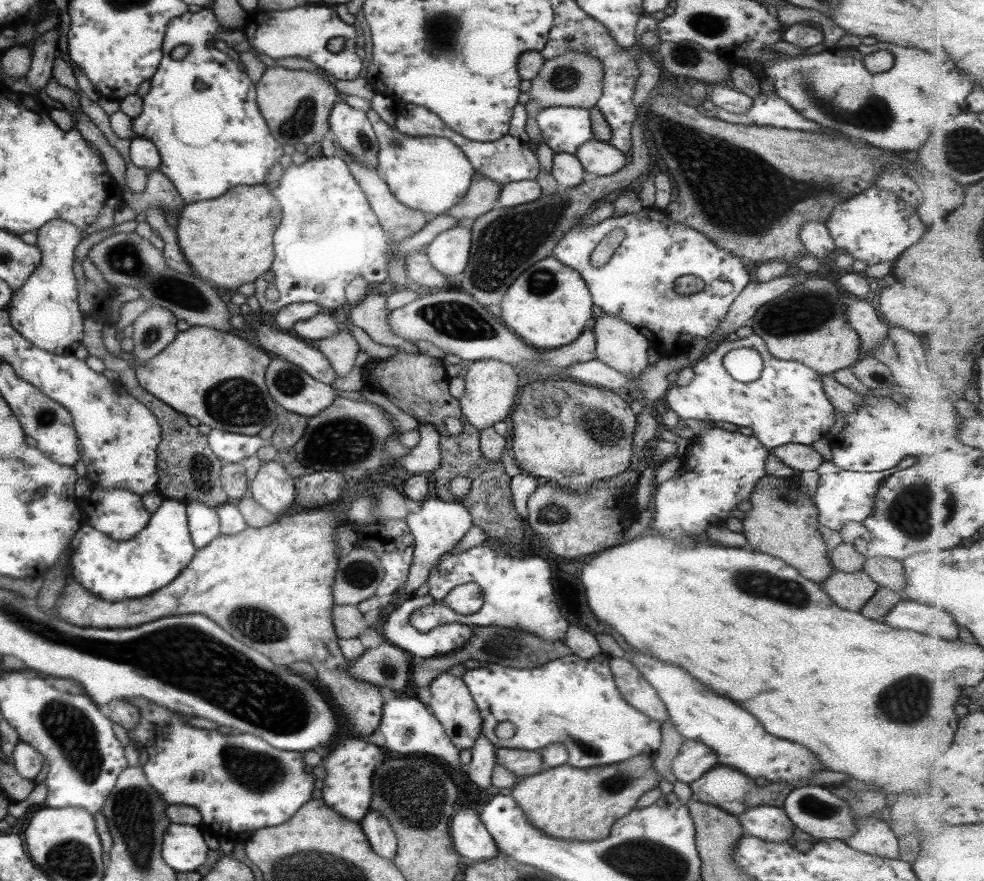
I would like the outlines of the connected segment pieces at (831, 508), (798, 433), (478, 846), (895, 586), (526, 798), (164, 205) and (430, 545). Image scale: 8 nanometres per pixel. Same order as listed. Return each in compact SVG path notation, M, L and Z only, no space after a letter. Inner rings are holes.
M915 456L905 457L899 461L893 468L885 471L874 472L850 472L840 470L831 461L823 461L815 472L819 475L817 487L810 493L812 502L818 510L817 520L821 526L826 526L829 530L839 530L843 522L863 522L873 512L873 501L875 493L879 489L882 481L903 468L915 464Z
M751 334L743 338L728 337L700 358L692 367L693 379L687 386L671 385L665 394L667 407L681 422L687 418L729 422L741 428L751 428L752 435L765 448L783 444L809 446L827 437L835 418L834 407L826 400L820 376L812 369L791 360L776 360L767 351L763 340ZM751 348L762 359L759 379L751 383L732 381L723 369L722 359L729 350Z
M461 808L451 817L448 831L456 854L467 858L470 863L483 862L498 854L492 836L479 821L478 810L473 812L471 808Z
M885 556L865 557L865 562L861 566L863 571L878 586L885 586L893 592L897 592L902 600L905 600L905 577L902 575L901 562Z
M637 755L611 766L597 768L571 768L567 764L545 768L515 784L510 796L527 821L550 838L595 842L604 840L611 824L628 814L644 792L656 788L660 778L651 758Z
M152 170L147 176L145 188L141 192L127 190L121 192L121 195L123 206L140 215L149 206L158 205L163 210L173 210L184 204L171 181L157 170Z
M435 496L435 500L431 500L429 497L425 498L419 511L407 513L404 519L406 520L407 529L412 534L414 544L412 561L403 588L403 594L408 599L409 594L413 596L415 590L425 582L431 564L461 540L461 537L472 525L472 520L462 504L457 504L455 501L444 501L437 496Z

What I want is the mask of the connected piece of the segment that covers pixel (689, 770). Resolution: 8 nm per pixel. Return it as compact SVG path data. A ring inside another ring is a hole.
M685 739L671 761L671 774L679 782L689 784L715 766L719 766L715 752L701 742Z

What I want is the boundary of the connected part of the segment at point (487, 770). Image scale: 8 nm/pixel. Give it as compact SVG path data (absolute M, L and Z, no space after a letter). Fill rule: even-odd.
M479 732L470 752L471 759L464 766L464 772L477 788L485 790L491 784L491 768L496 764L495 746Z

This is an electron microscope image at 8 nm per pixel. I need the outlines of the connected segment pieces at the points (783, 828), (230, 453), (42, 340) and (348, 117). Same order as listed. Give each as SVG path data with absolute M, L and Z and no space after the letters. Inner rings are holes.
M756 806L747 809L737 817L743 834L754 836L764 842L793 844L795 826L788 820L782 808Z
M219 428L209 430L206 439L211 452L224 463L241 463L243 459L254 456L261 446L271 445L271 441L261 434L245 436L223 432Z
M53 219L38 228L35 245L42 253L42 262L23 286L15 289L9 302L10 324L31 345L44 352L74 355L82 344L82 320L77 305L77 281L72 271L74 249L81 232L73 224Z
M343 101L336 102L329 112L329 137L338 150L343 150L359 164L376 168L379 147L365 114L366 112L353 109Z

